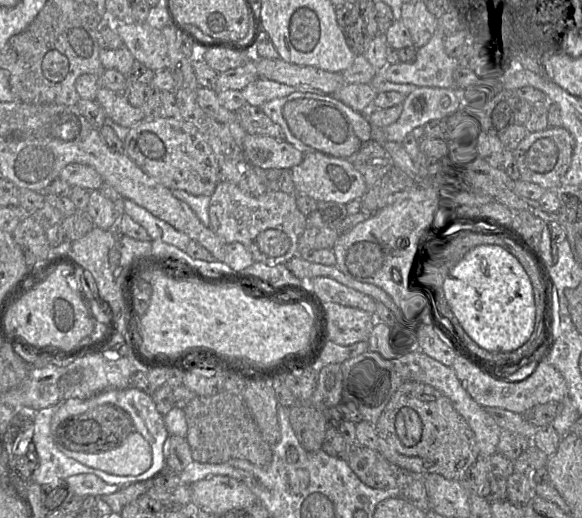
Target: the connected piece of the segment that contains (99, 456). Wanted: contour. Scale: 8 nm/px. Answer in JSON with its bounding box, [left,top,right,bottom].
[50,389,170,476]

